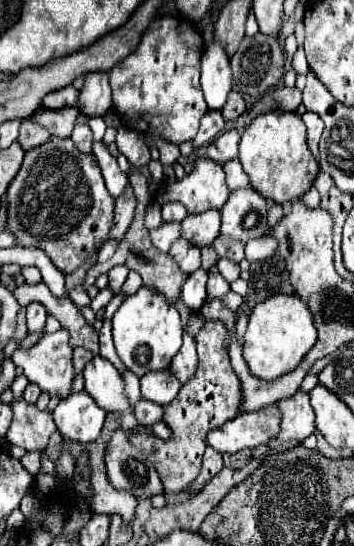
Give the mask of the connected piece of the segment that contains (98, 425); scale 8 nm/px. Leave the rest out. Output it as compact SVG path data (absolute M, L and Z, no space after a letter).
M75 392L63 398L53 410L59 432L79 442L93 442L101 434L107 412L85 392Z

